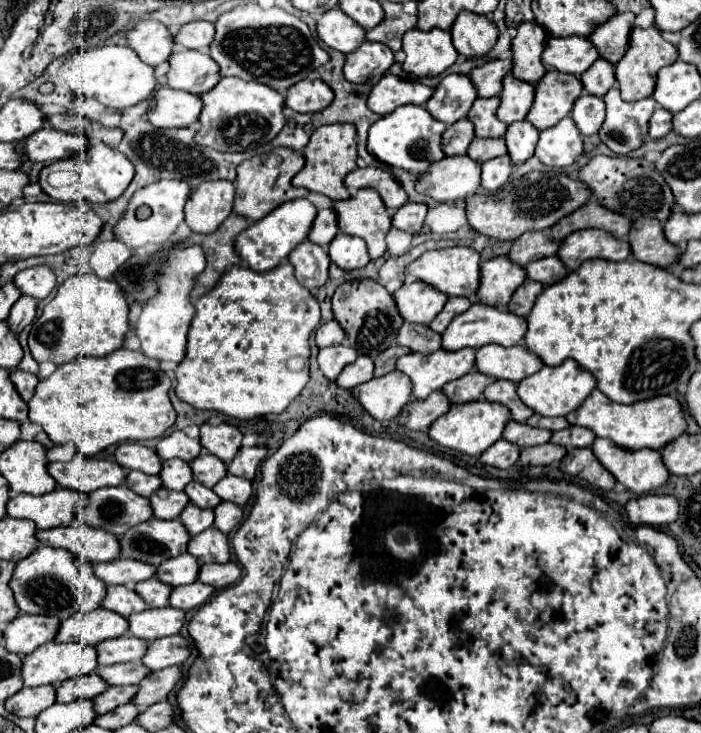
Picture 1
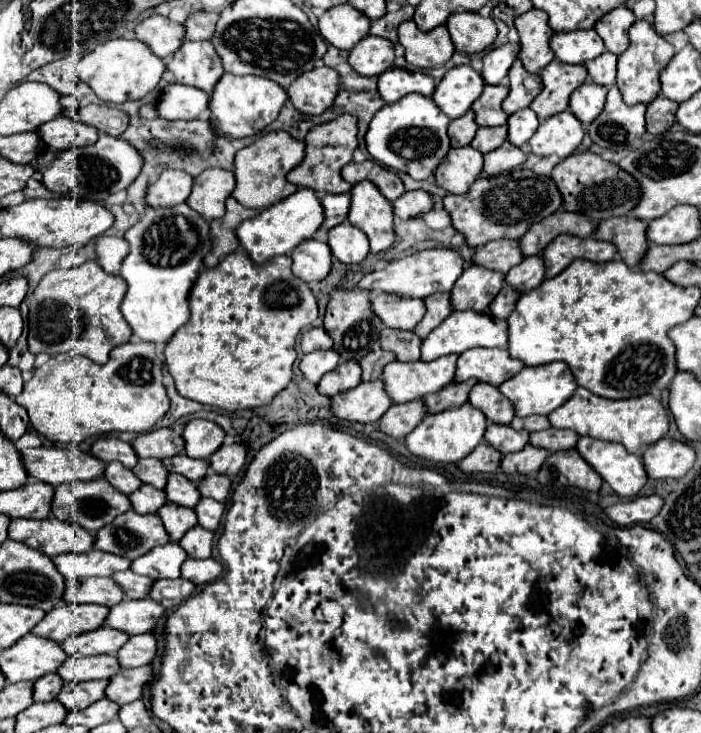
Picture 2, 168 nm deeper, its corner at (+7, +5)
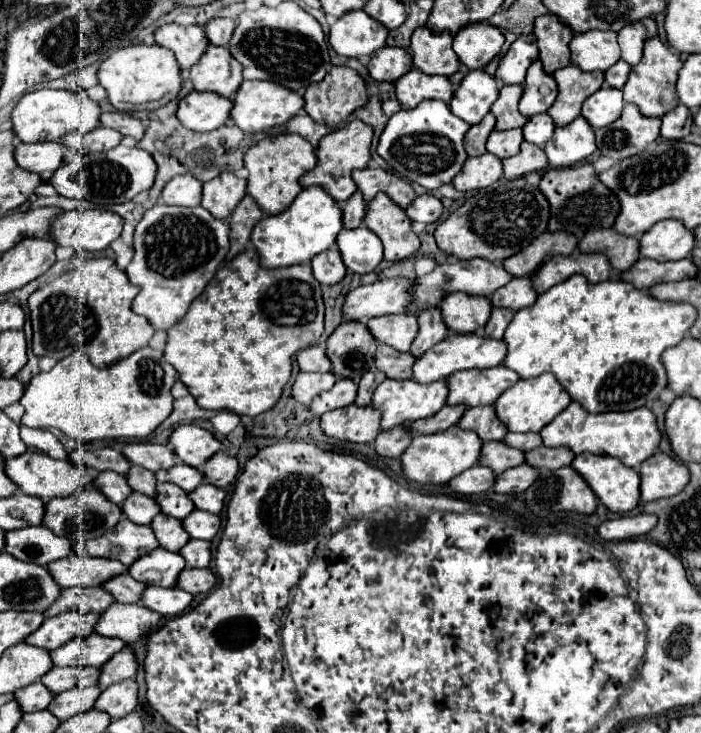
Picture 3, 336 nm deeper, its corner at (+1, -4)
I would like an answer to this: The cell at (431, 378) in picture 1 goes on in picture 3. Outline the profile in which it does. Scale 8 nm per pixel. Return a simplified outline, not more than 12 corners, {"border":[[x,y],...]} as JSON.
{"border":[[385,379],[371,407],[381,429],[435,415],[447,383]]}

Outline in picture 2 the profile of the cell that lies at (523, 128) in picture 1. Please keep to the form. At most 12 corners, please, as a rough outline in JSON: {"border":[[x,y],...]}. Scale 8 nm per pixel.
{"border":[[531,108],[509,116],[507,140],[523,146],[537,130]]}

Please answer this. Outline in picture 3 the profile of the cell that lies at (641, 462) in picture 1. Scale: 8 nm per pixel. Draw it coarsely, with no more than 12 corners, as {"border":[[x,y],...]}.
{"border":[[583,453],[571,467],[613,513],[639,503],[639,473]]}

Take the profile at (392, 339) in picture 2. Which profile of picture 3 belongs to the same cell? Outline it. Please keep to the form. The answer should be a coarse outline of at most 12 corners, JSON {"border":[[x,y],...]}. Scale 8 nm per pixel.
{"border":[[389,345],[375,351],[375,367],[389,379],[409,379],[415,359]]}

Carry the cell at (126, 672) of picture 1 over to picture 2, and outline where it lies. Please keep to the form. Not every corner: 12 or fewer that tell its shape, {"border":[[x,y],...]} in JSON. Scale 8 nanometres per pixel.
{"border":[[117,656],[69,658],[57,674],[67,682],[113,678]]}

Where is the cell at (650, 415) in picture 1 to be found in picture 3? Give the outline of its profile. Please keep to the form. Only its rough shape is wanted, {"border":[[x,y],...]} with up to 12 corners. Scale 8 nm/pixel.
{"border":[[571,403],[539,431],[545,447],[639,467],[661,441],[645,409]]}

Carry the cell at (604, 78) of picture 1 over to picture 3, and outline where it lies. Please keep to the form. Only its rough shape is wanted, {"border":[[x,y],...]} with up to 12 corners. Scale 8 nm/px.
{"border":[[621,59],[605,71],[605,81],[621,89],[631,65]]}

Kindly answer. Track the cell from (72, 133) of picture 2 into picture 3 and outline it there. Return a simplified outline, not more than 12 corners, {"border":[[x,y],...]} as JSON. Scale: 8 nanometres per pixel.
{"border":[[109,127],[83,135],[83,151],[113,149],[123,135]]}

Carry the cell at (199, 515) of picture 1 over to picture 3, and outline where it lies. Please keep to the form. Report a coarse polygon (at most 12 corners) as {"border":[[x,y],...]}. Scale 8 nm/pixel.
{"border":[[159,513],[151,529],[163,549],[179,551],[187,531],[179,519]]}

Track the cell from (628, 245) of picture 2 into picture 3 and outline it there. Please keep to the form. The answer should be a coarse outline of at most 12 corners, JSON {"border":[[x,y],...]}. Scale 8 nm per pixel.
{"border":[[593,229],[577,247],[603,253],[617,271],[639,259],[639,241],[615,229]]}

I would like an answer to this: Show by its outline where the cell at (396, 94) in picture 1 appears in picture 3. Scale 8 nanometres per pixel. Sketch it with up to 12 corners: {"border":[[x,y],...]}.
{"border":[[411,69],[397,83],[403,109],[423,99],[451,101],[449,77]]}

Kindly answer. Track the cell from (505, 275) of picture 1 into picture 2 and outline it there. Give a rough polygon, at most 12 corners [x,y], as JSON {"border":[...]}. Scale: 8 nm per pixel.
{"border":[[467,266],[453,310],[487,310],[505,274]]}

